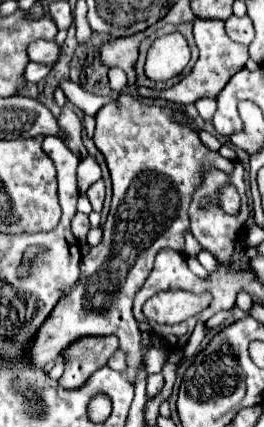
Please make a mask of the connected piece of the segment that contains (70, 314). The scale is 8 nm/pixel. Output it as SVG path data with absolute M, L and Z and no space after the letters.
M128 94L120 96L120 106L106 104L96 114L96 134L94 144L104 154L110 178L112 178L112 206L108 220L104 224L104 238L98 246L94 246L88 256L82 258L82 276L80 280L66 290L62 300L56 304L44 326L38 330L34 344L30 346L30 356L34 364L46 366L48 362L56 360L74 340L82 336L106 336L114 334L120 338L120 348L126 352L126 378L130 384L136 384L136 376L140 368L146 370L146 374L154 374L162 370L162 364L166 360L166 354L158 348L148 346L142 350L142 338L138 324L132 316L132 300L136 290L142 286L146 276L150 274L154 266L154 256L164 250L172 248L182 252L184 250L184 234L190 232L190 218L188 218L188 206L192 202L194 190L200 188L204 172L210 168L217 168L226 174L230 174L234 168L232 161L222 157L218 152L208 150L200 138L198 132L190 126L178 124L172 120L174 110L160 108L160 106L146 106L138 98L132 98Z

